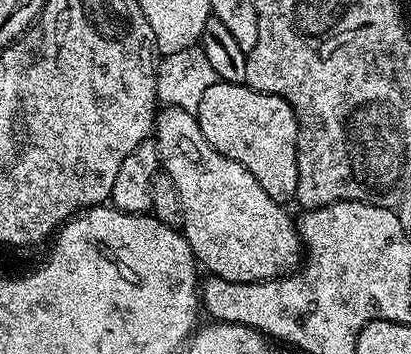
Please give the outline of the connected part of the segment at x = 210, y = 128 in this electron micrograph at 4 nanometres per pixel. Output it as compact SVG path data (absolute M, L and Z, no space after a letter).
M217 79L204 91L195 116L207 143L223 156L235 159L235 163L243 163L271 199L285 203L296 194L299 183L297 116L282 97L244 83Z

